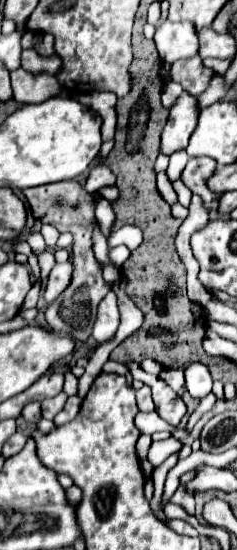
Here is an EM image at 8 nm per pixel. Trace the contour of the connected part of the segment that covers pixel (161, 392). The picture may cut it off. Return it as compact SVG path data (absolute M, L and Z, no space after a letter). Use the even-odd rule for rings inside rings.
M137 371L133 373L135 379L141 379L143 383L147 383L153 389L153 401L155 401L155 411L159 413L161 419L165 419L169 425L177 425L183 415L187 413L187 407L183 403L183 399L159 377L149 375L145 371Z

